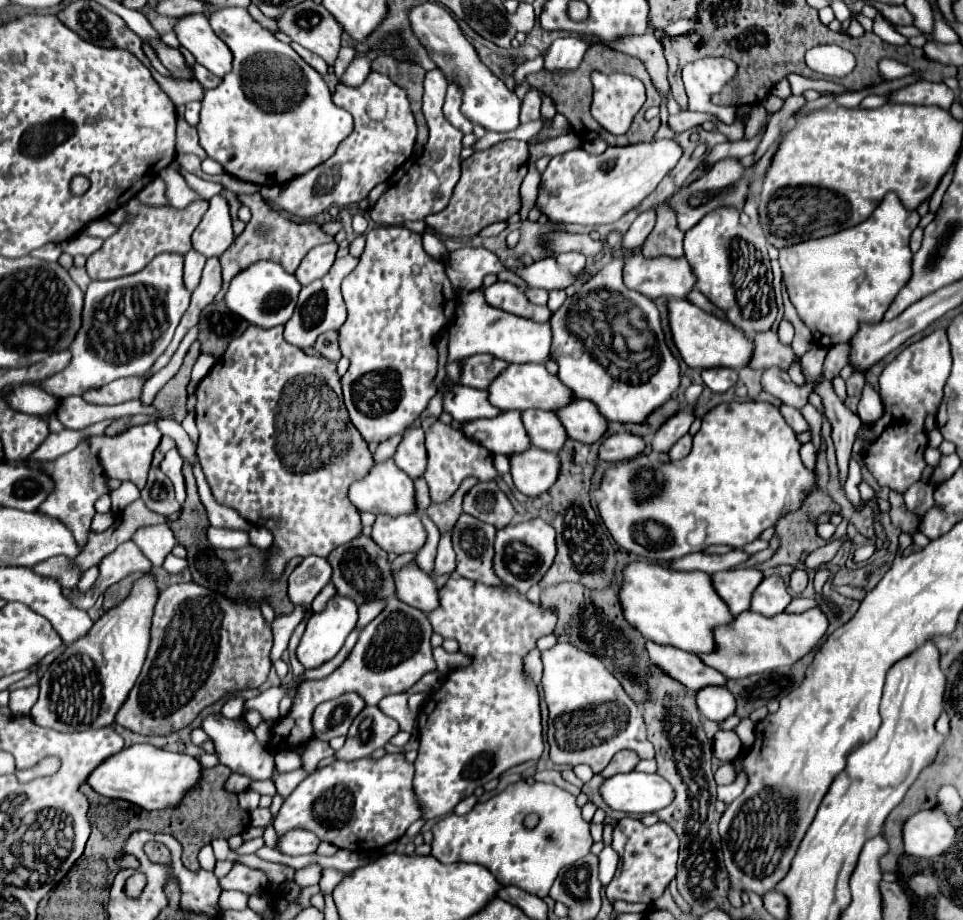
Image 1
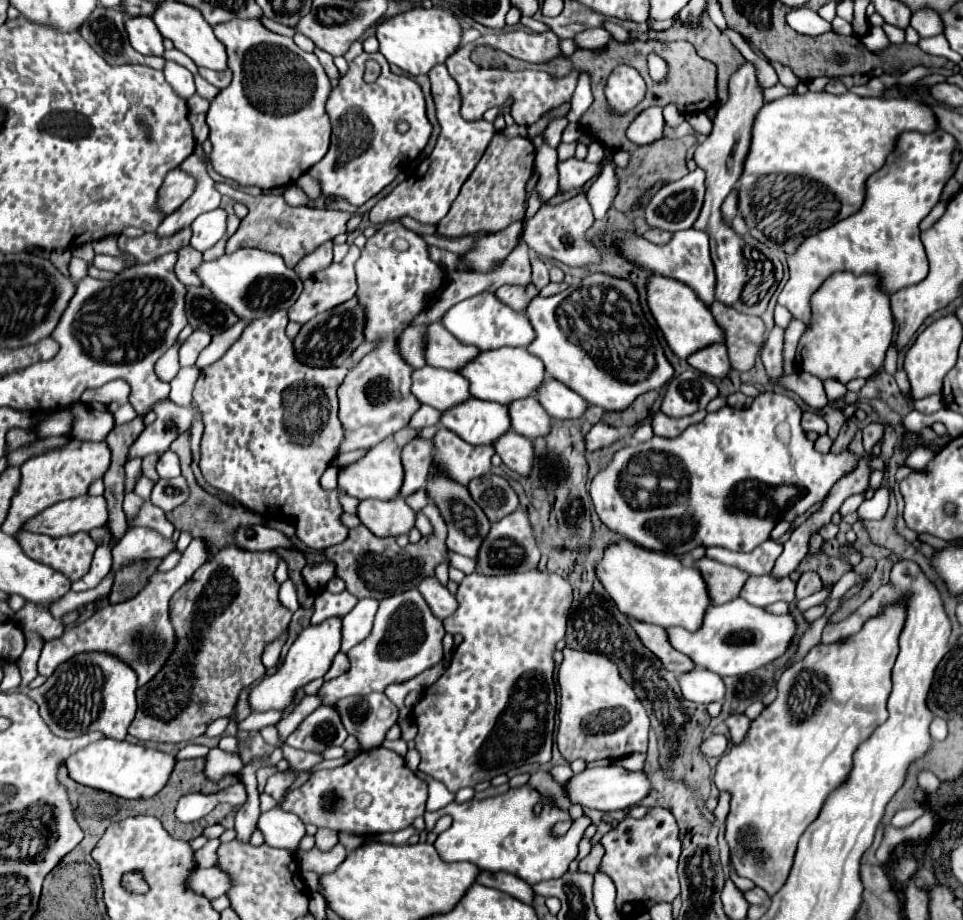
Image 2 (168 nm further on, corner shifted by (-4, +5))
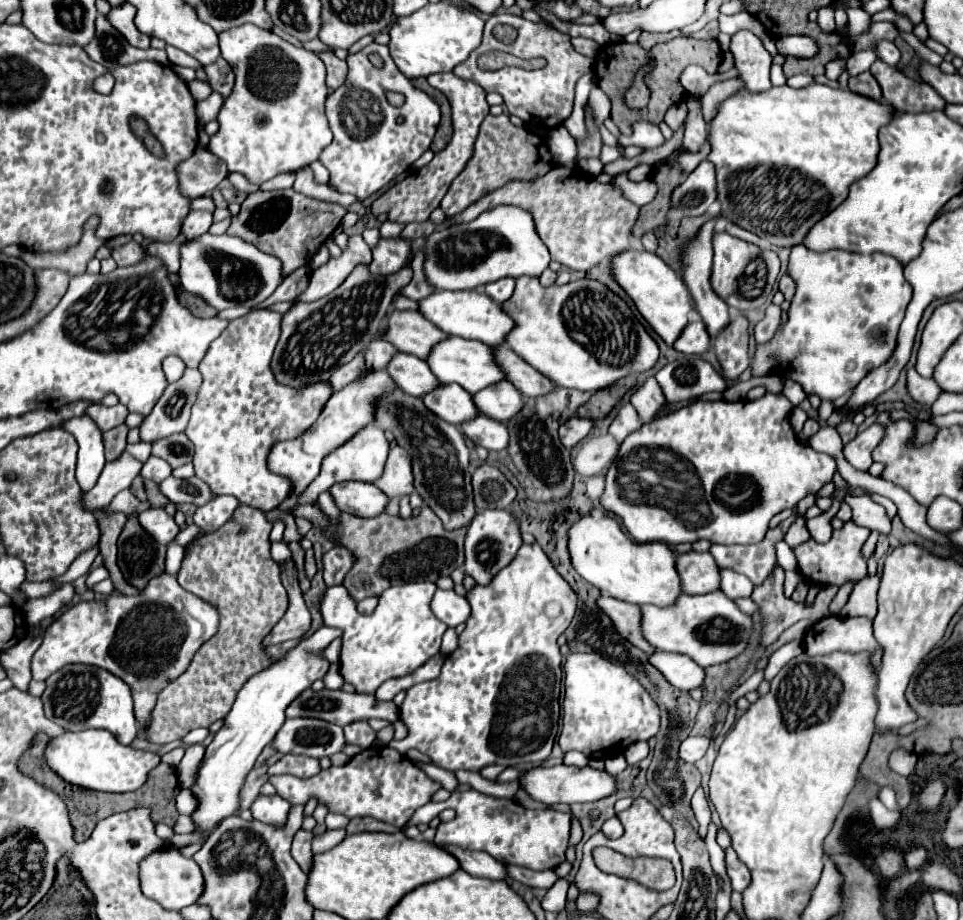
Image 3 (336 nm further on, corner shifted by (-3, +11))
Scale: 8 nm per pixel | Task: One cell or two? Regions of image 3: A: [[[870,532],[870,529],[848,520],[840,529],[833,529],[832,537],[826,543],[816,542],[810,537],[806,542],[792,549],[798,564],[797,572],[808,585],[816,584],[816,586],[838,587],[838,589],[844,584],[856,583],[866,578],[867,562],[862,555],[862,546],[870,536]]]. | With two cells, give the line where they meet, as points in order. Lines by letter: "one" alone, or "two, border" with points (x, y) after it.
A: one

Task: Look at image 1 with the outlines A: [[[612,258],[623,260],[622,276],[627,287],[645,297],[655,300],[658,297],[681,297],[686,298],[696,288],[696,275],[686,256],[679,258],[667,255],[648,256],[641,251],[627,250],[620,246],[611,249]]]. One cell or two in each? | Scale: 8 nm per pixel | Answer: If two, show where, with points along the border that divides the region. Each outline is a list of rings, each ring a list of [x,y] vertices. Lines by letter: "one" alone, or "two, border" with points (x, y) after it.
A: one

